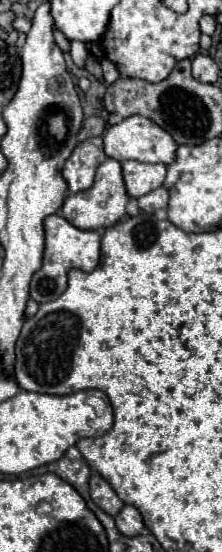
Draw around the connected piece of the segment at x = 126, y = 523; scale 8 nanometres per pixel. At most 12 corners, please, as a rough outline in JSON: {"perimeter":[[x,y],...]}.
{"perimeter":[[124,506],[116,526],[124,536],[138,536],[144,520],[134,506]]}

